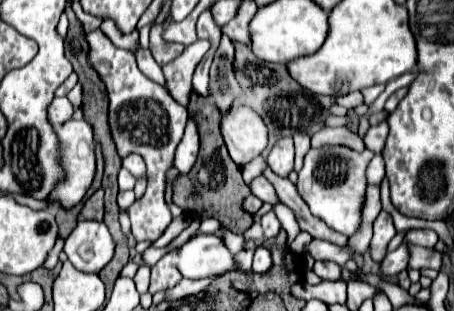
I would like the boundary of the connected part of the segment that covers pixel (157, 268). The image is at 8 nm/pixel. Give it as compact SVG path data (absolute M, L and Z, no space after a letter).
M172 251L152 267L152 279L150 279L150 287L148 287L150 295L154 295L158 291L166 291L182 279L182 275L176 269L176 255L178 253Z

